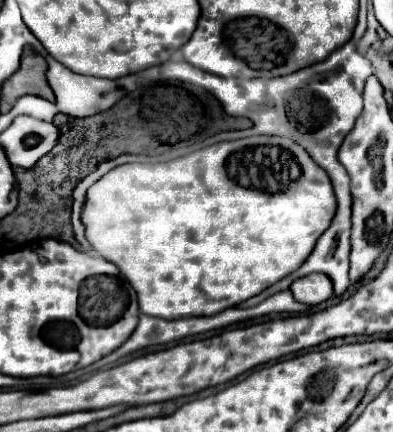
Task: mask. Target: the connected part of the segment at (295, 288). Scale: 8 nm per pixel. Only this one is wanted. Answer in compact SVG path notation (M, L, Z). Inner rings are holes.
M314 272L304 278L294 280L290 286L290 292L294 294L294 298L298 302L308 304L308 306L316 306L332 296L332 282L328 280L328 276Z

